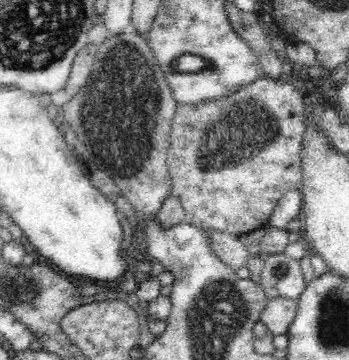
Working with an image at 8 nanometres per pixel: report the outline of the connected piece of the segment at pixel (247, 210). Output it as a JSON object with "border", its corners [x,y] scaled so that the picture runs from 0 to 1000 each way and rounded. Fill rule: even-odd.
{"border":[[[837,208],[814,214],[736,214],[713,233],[696,236],[688,247],[656,258],[653,264],[633,264],[613,275],[585,278],[573,286],[536,292],[510,292],[493,328],[493,347],[487,361],[487,397],[481,417],[481,475],[493,494],[487,533],[493,544],[507,547],[524,583],[530,586],[530,619],[564,625],[576,631],[582,644],[605,636],[633,639],[639,644],[708,653],[713,644],[736,642],[771,631],[771,600],[782,594],[788,572],[799,553],[825,528],[860,525],[862,489],[862,414],[865,414],[865,372],[877,350],[871,342],[871,283],[842,228]]]}

